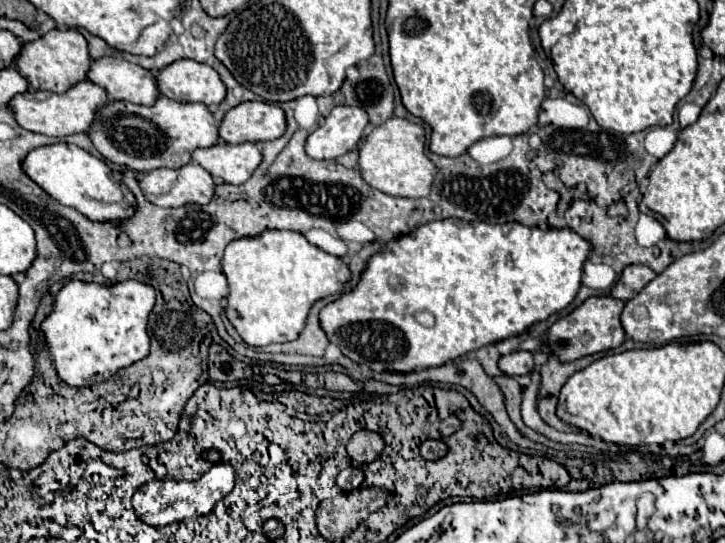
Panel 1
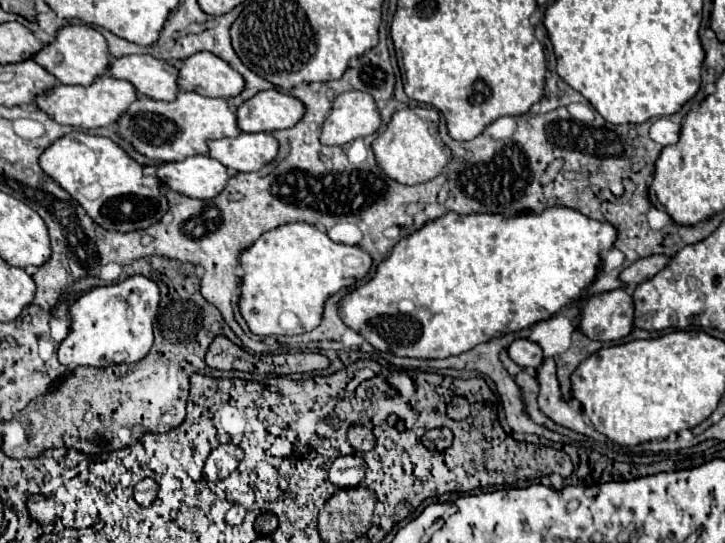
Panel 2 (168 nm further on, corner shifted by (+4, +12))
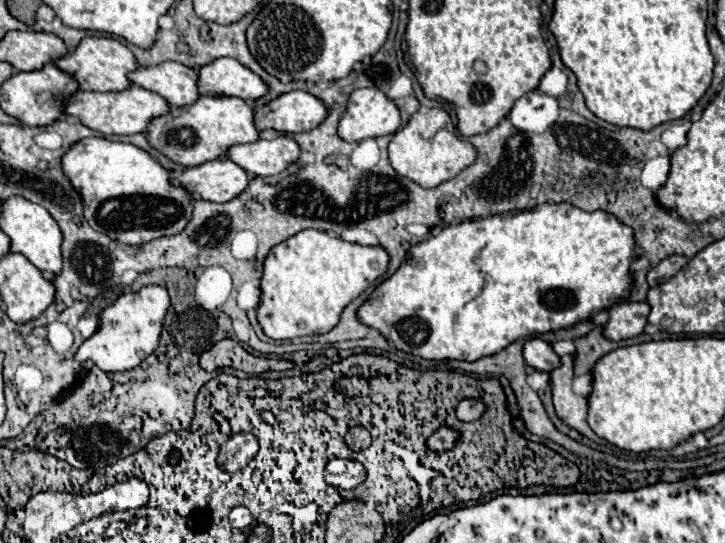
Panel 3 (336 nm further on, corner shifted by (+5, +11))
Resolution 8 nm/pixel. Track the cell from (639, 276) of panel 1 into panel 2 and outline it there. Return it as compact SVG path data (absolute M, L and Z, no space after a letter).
M647 256L647 258L641 258L641 260L633 262L631 266L627 266L625 270L621 270L619 280L623 284L639 284L643 280L653 278L659 270L665 268L667 262L669 262L667 256Z

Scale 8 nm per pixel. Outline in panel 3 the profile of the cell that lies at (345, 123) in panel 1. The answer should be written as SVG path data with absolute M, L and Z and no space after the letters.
M378 87L358 89L350 95L348 109L338 125L338 135L344 141L358 143L368 137L392 135L400 123L400 109L384 91Z

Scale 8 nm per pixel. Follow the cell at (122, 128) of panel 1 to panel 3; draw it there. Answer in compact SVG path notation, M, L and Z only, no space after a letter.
M200 97L194 105L176 107L168 115L154 119L146 131L152 147L170 161L184 167L196 167L226 157L232 145L254 143L260 131L254 125L254 107L238 97Z

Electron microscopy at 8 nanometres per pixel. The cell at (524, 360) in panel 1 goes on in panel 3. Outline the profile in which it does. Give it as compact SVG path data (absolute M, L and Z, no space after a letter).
M530 339L524 345L524 359L536 371L554 371L560 367L560 357L554 353L552 345L542 339Z

